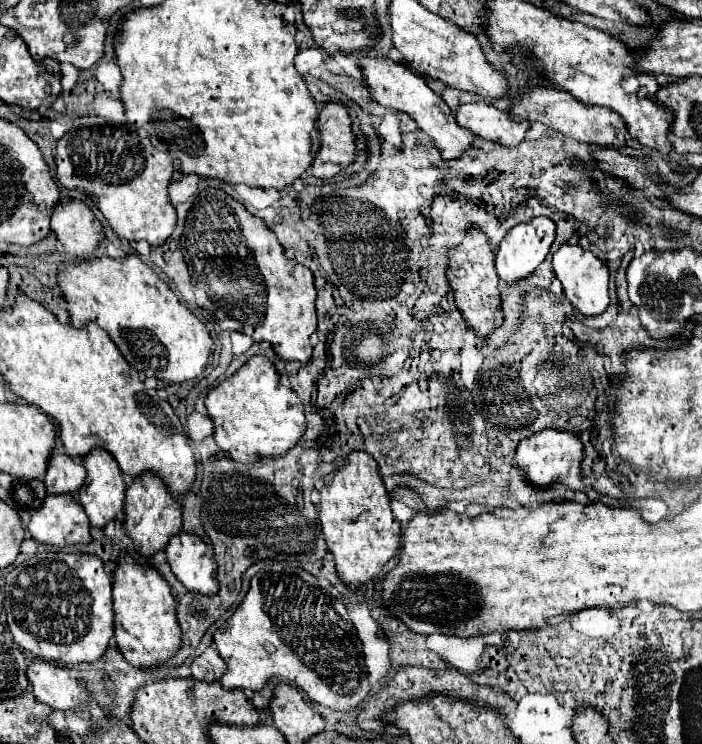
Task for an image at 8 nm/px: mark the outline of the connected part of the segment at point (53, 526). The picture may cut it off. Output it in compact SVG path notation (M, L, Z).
M48 495L42 509L34 511L28 531L38 543L66 547L92 541L86 511L70 495Z

